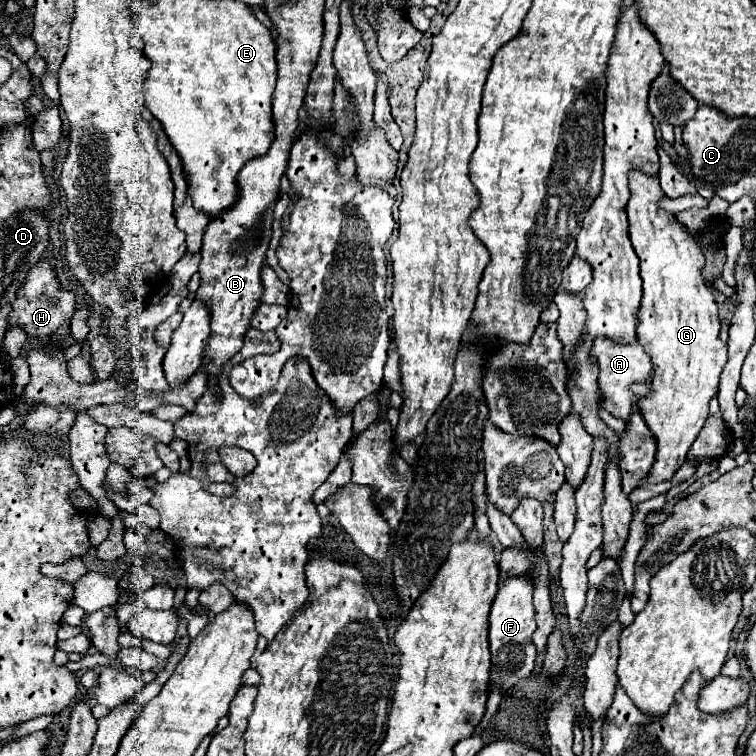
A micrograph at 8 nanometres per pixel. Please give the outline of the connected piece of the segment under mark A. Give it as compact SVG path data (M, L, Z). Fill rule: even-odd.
M594 338L592 344L592 358L598 364L598 388L602 392L602 408L608 410L612 416L622 418L624 422L628 422L630 412L634 410L636 404L636 396L628 390L630 384L634 382L646 382L652 374L652 362L650 356L644 352L640 342L634 344L614 344L614 340L602 340L602 338Z

